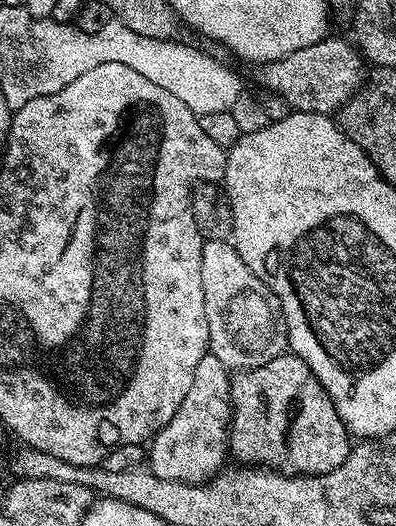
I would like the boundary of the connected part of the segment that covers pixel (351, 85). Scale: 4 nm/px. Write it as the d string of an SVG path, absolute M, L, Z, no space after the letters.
M330 34L325 39L315 42L315 46L303 46L303 50L295 50L287 54L287 58L279 58L270 64L260 65L257 80L266 92L274 92L283 102L289 104L294 112L307 114L323 114L328 116L336 113L351 97L356 94L367 79L367 64L360 52L348 39L340 40L336 34Z

